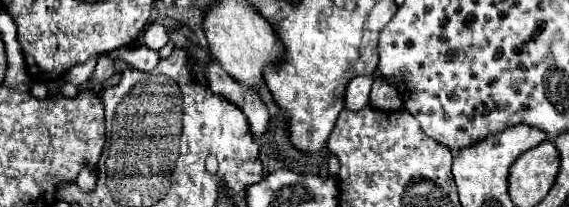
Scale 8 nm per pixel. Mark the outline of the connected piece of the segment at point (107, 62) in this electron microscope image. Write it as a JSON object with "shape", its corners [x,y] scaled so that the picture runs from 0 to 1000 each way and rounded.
{"shape":[[[179,261],[172,280],[172,309],[169,309],[169,348],[162,367],[162,386],[172,386],[172,396],[186,396],[193,367],[200,357],[200,290],[186,261]]]}

